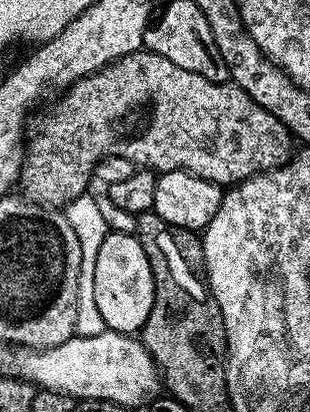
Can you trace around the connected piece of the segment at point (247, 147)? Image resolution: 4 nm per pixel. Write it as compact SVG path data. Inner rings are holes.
M141 51L131 53L122 59L113 61L111 65L107 65L104 69L99 69L97 73L92 73L89 77L83 77L75 81L70 88L63 90L62 96L59 98L53 109L48 109L36 121L36 126L32 129L32 138L26 141L26 156L24 164L20 166L20 175L18 178L19 188L22 190L23 196L34 202L36 205L45 207L63 207L70 204L75 197L85 196L84 189L94 181L96 165L102 159L107 157L121 157L122 159L130 159L130 163L134 167L143 167L151 169L157 174L169 173L175 169L186 171L195 177L206 179L210 183L221 187L231 187L239 185L241 181L250 179L254 175L264 173L267 169L277 169L280 165L285 165L293 156L294 138L292 132L289 131L274 115L270 115L270 111L266 111L266 107L258 107L258 103L254 103L254 99L250 99L246 95L246 91L242 91L237 85L231 83L217 83L206 79L202 75L198 75L194 71L186 71L182 67L178 67L178 63L170 63L170 59L166 59L157 53L149 53Z

